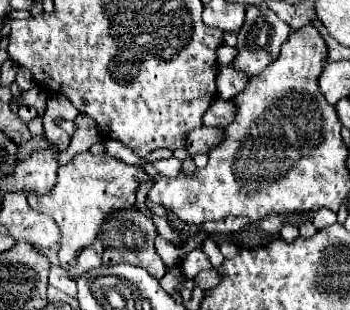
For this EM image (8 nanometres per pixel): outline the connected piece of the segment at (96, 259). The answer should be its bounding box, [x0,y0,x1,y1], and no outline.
[69,240,103,278]

